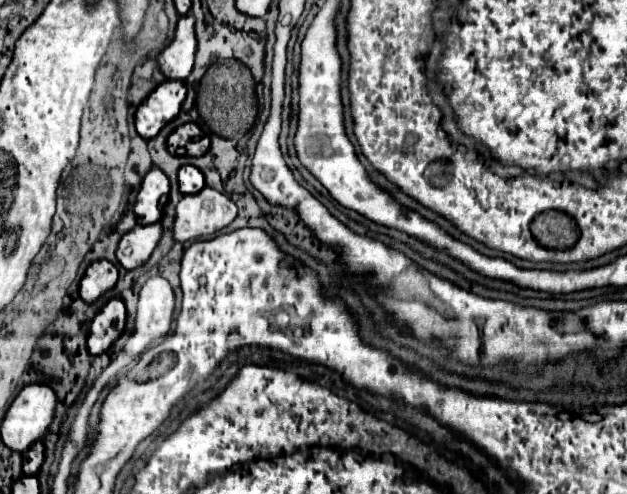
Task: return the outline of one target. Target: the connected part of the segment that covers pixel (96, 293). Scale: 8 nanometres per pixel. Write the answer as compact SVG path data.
M98 260L92 262L86 268L86 274L80 282L80 296L84 302L92 304L96 302L104 292L112 290L118 282L118 270L112 262L108 260Z

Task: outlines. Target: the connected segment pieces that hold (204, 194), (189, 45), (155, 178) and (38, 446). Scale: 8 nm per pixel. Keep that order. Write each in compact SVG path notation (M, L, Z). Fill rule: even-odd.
M202 188L202 192L182 196L176 206L174 238L178 242L212 236L220 228L228 226L236 218L236 204L214 188Z
M188 14L178 20L178 28L172 44L164 48L164 52L160 54L158 58L160 70L164 72L166 78L186 80L194 70L196 52L198 52L198 40L194 32L194 16Z
M152 166L152 170L144 176L142 188L136 198L134 212L138 216L138 224L154 224L162 220L162 198L170 194L170 182L166 174L160 172L160 168Z
M36 442L30 450L26 450L22 454L22 458L24 458L24 464L22 464L24 474L26 476L38 476L40 468L44 464L44 444L42 442Z

